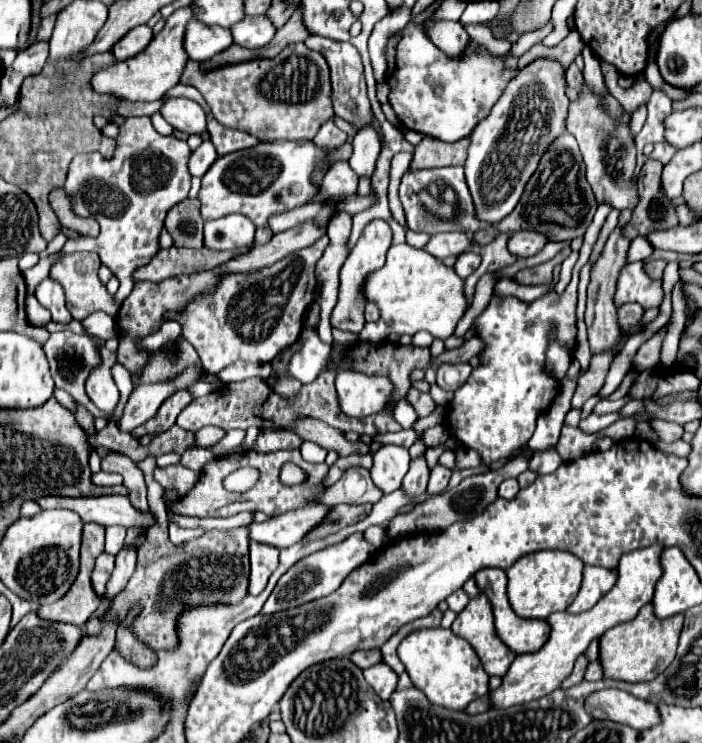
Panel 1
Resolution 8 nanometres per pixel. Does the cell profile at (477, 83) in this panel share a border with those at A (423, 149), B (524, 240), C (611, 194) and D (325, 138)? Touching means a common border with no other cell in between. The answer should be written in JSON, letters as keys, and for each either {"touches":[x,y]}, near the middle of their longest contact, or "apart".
{"A":{"touches":[445,141]},"B":"apart","C":"apart","D":"apart"}

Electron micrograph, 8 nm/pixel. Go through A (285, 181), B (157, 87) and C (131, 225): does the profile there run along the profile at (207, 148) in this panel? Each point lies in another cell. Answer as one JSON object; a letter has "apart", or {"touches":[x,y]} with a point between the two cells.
{"A":{"touches":[210,166]},"B":"apart","C":{"touches":[188,166]}}

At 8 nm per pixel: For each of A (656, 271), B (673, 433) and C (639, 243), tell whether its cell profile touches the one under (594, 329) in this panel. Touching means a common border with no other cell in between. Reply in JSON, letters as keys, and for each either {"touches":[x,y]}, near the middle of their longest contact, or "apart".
{"A":"apart","B":"apart","C":{"touches":[627,251]}}

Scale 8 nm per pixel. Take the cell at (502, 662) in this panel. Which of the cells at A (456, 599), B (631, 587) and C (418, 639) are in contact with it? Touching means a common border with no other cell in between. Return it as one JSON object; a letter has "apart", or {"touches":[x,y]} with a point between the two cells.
{"A":{"touches":[464,606]},"B":{"touches":[509,665]},"C":{"touches":[474,650]}}

